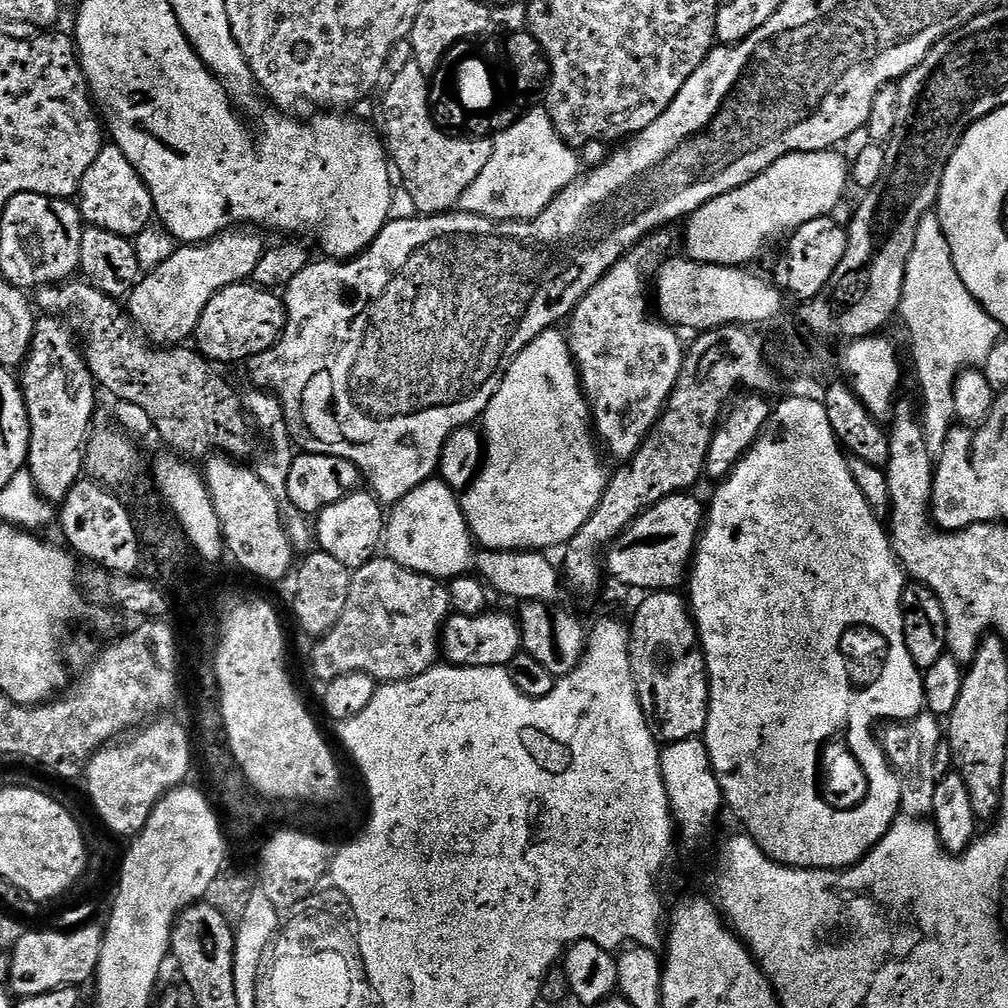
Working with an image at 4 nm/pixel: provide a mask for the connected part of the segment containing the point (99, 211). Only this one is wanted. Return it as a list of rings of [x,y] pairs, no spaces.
[[[105,146],[98,158],[94,158],[94,166],[86,170],[80,183],[78,207],[85,225],[129,238],[136,237],[154,220],[152,195],[146,182],[142,182],[130,158],[126,158],[126,154],[122,154],[122,150],[115,146]]]

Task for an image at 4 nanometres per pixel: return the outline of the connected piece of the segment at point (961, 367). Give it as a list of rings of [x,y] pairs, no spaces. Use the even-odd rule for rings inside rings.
[[[929,214],[922,218],[922,222],[918,226],[918,234],[914,238],[914,248],[908,259],[906,266],[906,278],[904,279],[904,299],[900,301],[899,315],[904,316],[904,324],[908,327],[908,336],[912,339],[912,364],[916,367],[916,378],[920,382],[920,390],[924,394],[924,416],[922,412],[922,423],[924,425],[924,437],[926,438],[926,446],[932,452],[933,457],[939,458],[943,454],[944,444],[947,436],[951,434],[954,425],[957,423],[957,415],[954,406],[954,388],[955,380],[965,369],[971,369],[973,366],[983,366],[987,362],[987,355],[993,350],[996,343],[1002,339],[1002,329],[999,322],[992,317],[991,314],[970,294],[970,290],[966,290],[966,286],[962,282],[962,278],[958,274],[958,270],[954,266],[954,258],[950,254],[950,242],[946,238],[946,234],[940,225],[939,215]]]

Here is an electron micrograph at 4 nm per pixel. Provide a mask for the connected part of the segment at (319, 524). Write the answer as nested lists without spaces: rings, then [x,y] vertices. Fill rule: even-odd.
[[[358,490],[345,495],[334,506],[324,508],[317,517],[314,534],[321,551],[337,558],[353,572],[364,566],[366,562],[375,559],[382,544],[385,527],[386,518],[378,499],[369,491]]]

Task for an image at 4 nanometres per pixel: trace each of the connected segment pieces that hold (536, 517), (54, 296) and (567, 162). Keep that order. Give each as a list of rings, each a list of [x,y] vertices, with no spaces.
[[[556,330],[544,332],[538,338],[534,338],[534,342],[530,342],[530,346],[526,346],[510,361],[504,373],[502,386],[494,394],[494,398],[489,402],[488,409],[482,417],[482,425],[484,424],[482,439],[486,447],[476,478],[463,493],[462,507],[473,537],[488,550],[549,550],[548,548],[554,547],[555,544],[567,545],[572,536],[578,534],[578,530],[590,518],[590,514],[594,514],[604,493],[604,487],[608,485],[610,479],[609,473],[604,473],[604,464],[600,461],[601,449],[598,447],[593,429],[590,427],[590,404],[582,391],[580,373],[576,367],[576,361],[572,359],[572,349],[568,347],[567,339],[561,333],[559,336],[558,333],[559,331]]]
[[[76,283],[45,286],[35,293],[34,300],[44,314],[64,314],[60,312],[70,311],[75,304],[80,307],[88,323],[86,359],[97,385],[117,396],[117,401],[142,406],[155,435],[177,448],[172,450],[181,457],[223,454],[237,462],[248,462],[256,452],[257,429],[244,407],[241,393],[236,393],[199,351],[188,346],[153,346],[138,334],[132,317],[121,305],[120,308],[116,305],[119,303],[113,297],[99,292],[93,284]]]
[[[534,106],[531,107],[527,112],[529,112],[528,114],[524,115],[524,113],[517,119],[517,121],[515,123],[513,123],[511,125],[511,127],[509,127],[506,131],[502,131],[499,133],[499,135],[497,135],[494,139],[493,139],[493,146],[492,146],[492,156],[491,156],[491,161],[488,162],[486,164],[486,167],[484,170],[482,170],[481,174],[478,176],[478,178],[475,179],[474,182],[472,182],[470,184],[470,189],[466,190],[466,192],[463,194],[462,198],[460,199],[460,203],[459,203],[459,209],[461,211],[464,212],[468,212],[468,213],[472,213],[475,216],[480,216],[480,217],[488,217],[491,220],[533,220],[535,219],[538,214],[540,214],[542,212],[542,210],[544,210],[546,208],[546,206],[548,206],[550,204],[550,202],[555,199],[555,197],[561,193],[561,191],[563,191],[563,189],[565,189],[568,185],[572,184],[573,181],[575,179],[577,179],[579,177],[580,174],[580,169],[578,170],[578,158],[577,156],[573,153],[575,152],[573,150],[573,147],[567,143],[564,142],[563,139],[561,139],[560,135],[557,134],[557,131],[554,130],[554,126],[553,126],[553,122],[552,119],[549,118],[548,113],[547,113],[547,109],[545,107],[542,106]]]

